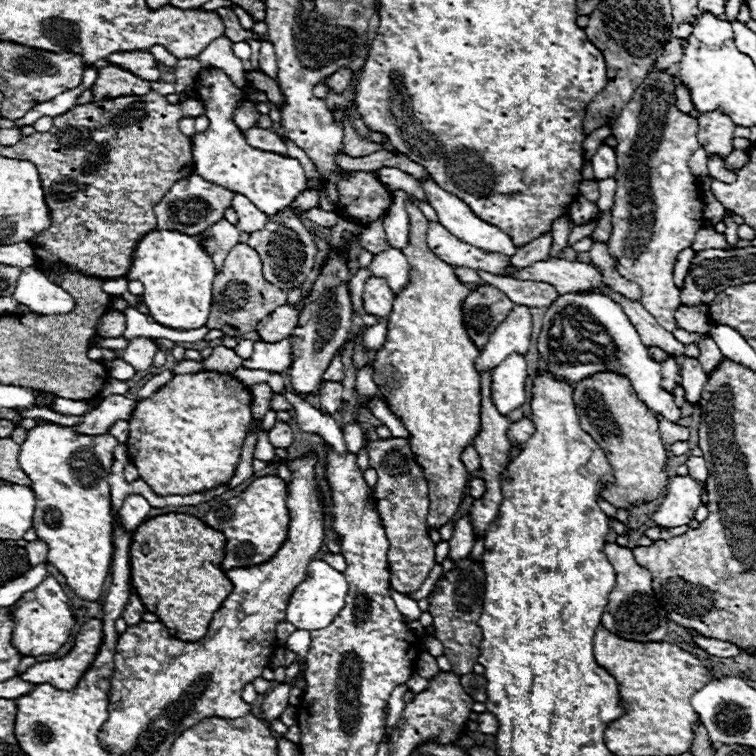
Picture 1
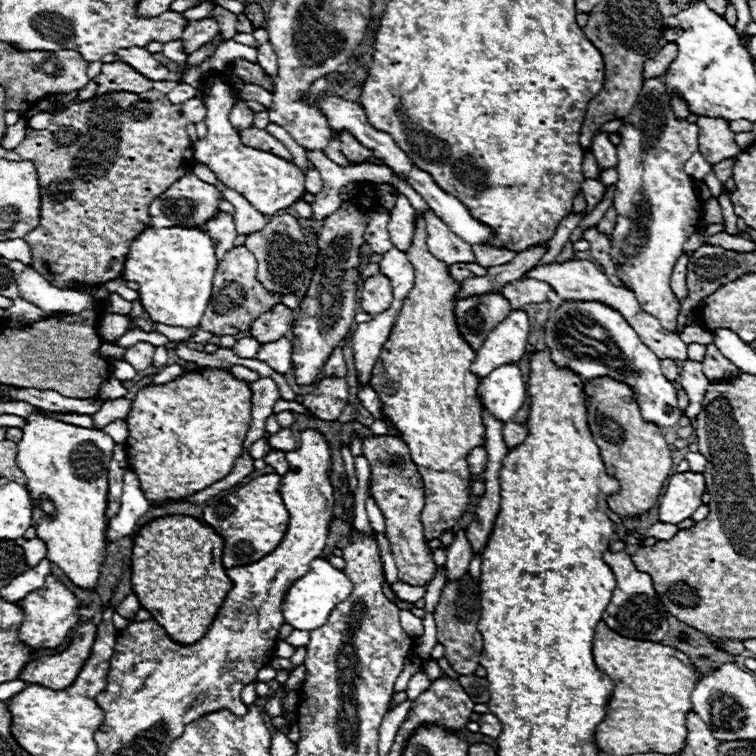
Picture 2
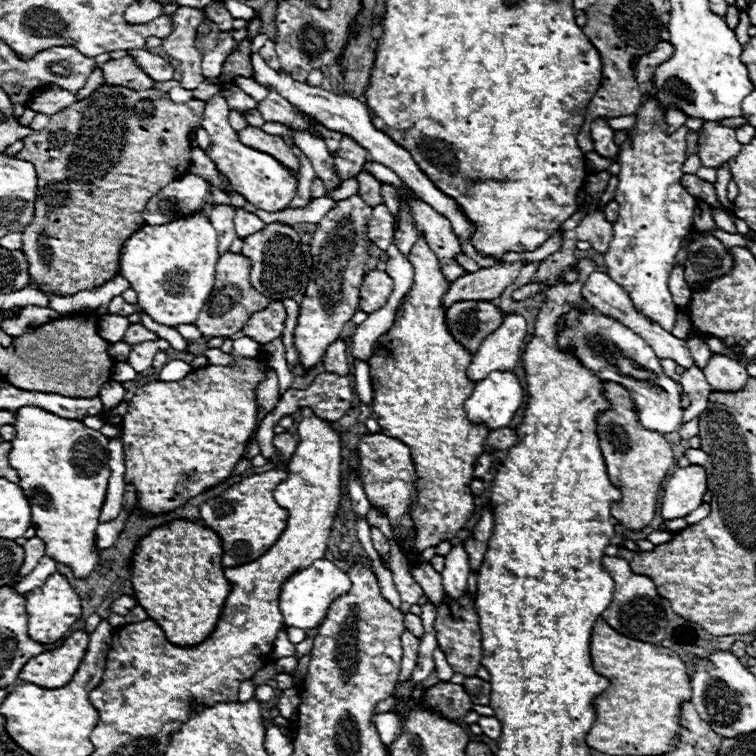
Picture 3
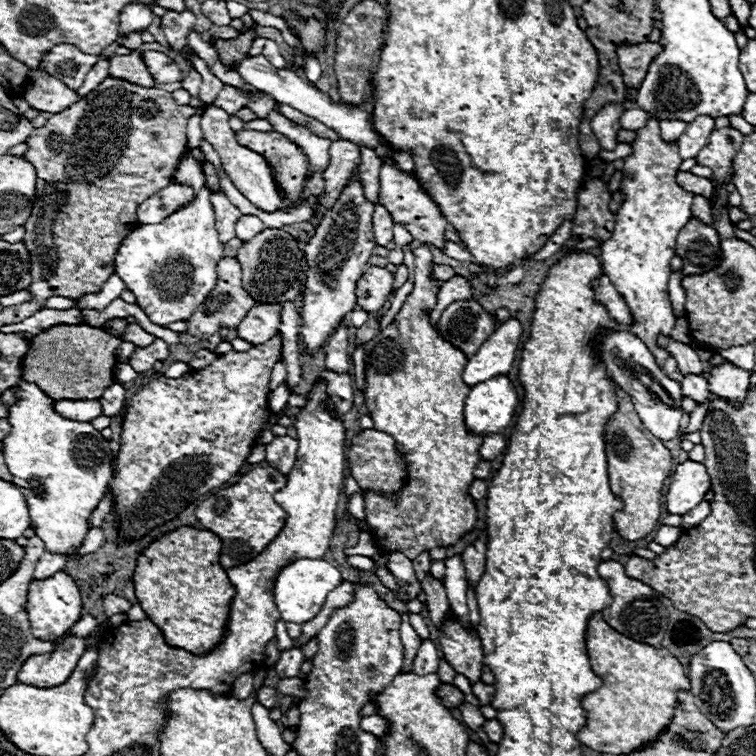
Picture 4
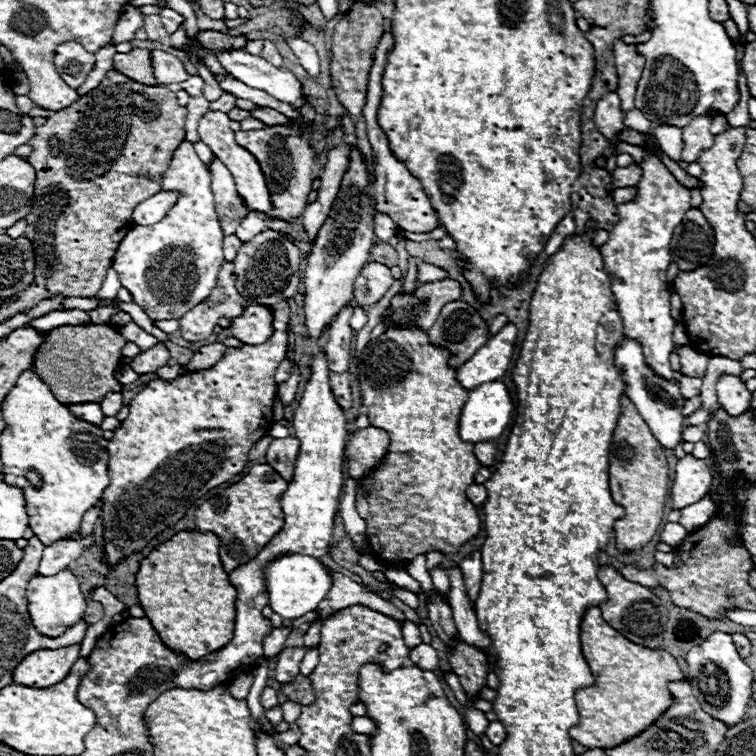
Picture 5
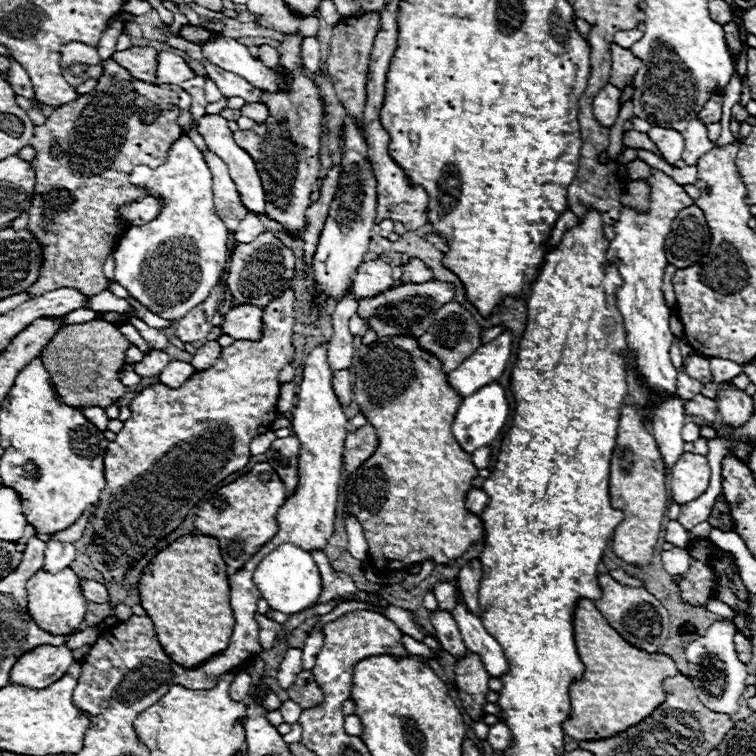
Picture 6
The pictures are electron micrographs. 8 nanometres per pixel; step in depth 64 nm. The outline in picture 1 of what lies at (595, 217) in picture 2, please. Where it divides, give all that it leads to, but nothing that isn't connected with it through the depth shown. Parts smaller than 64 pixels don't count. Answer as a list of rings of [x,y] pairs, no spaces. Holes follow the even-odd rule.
[[[594,220],[594,222],[590,222],[590,224],[574,226],[572,234],[568,236],[568,246],[572,246],[574,242],[578,242],[578,240],[580,240],[580,238],[584,238],[584,236],[590,236],[590,234],[592,234],[592,230],[596,228],[596,224],[598,224],[598,220]]]

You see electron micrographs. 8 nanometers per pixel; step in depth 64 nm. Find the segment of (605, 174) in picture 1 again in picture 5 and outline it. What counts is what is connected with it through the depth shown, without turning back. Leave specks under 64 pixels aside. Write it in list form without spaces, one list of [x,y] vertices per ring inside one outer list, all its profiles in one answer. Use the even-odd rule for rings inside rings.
[[[606,94],[598,104],[596,104],[596,110],[594,110],[594,124],[596,124],[596,130],[600,134],[604,134],[604,138],[610,142],[614,138],[616,132],[620,132],[624,128],[622,124],[622,118],[624,118],[624,112],[622,112],[622,106],[620,106],[620,98],[618,94]]]

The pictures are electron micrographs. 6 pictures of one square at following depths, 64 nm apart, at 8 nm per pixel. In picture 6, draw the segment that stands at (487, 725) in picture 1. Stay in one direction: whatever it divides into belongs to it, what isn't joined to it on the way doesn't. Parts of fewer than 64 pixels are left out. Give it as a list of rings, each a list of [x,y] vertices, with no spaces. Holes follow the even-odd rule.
[[[496,722],[494,726],[490,726],[488,742],[496,750],[506,750],[508,744],[510,744],[510,730],[508,730],[508,726],[504,722]]]

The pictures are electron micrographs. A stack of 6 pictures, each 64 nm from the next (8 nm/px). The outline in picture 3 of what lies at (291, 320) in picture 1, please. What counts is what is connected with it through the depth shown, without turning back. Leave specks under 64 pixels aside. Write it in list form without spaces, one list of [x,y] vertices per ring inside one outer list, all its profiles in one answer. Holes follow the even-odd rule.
[[[272,302],[262,312],[252,314],[252,318],[244,324],[244,334],[256,340],[258,344],[268,344],[274,338],[280,338],[284,332],[284,322],[286,322],[286,310],[282,302]]]

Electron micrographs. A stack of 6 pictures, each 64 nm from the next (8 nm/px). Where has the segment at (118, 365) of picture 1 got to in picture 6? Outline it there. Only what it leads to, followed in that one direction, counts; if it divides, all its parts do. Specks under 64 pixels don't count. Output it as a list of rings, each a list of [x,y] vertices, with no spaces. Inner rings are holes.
[[[126,364],[122,368],[122,374],[120,374],[120,382],[124,382],[124,386],[134,386],[140,382],[140,376],[134,372],[134,368],[130,364]]]

